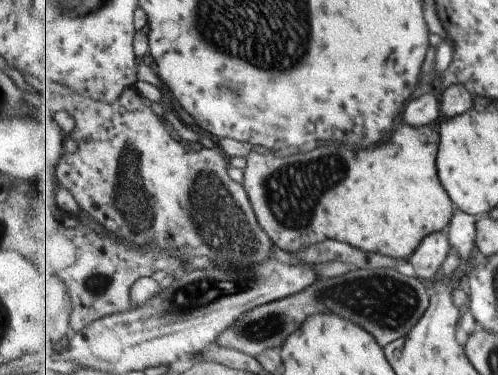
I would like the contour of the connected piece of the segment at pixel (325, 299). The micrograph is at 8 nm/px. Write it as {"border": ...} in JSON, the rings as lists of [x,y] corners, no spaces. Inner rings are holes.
{"border":[[[367,267],[351,269],[347,274],[330,279],[317,279],[303,292],[288,296],[253,311],[228,328],[217,344],[231,347],[256,357],[267,349],[282,346],[295,330],[299,330],[317,312],[337,312],[339,316],[367,328],[386,348],[393,341],[413,331],[430,307],[430,296],[419,277],[407,277],[393,268]]]}

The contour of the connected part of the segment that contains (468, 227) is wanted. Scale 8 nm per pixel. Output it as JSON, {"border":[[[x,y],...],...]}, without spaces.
{"border":[[[461,209],[454,212],[454,218],[448,226],[448,235],[452,247],[458,251],[461,259],[474,256],[471,251],[477,248],[477,222],[477,218],[468,212]]]}

